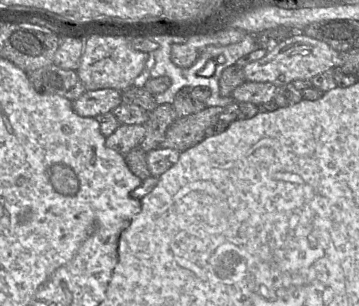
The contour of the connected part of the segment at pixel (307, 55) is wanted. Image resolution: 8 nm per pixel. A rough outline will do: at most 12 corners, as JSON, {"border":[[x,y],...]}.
{"border":[[291,34],[243,67],[275,86],[332,69],[340,52]]}

